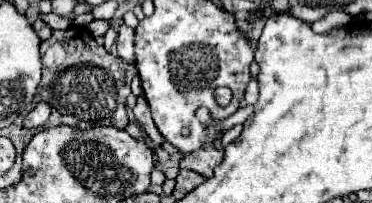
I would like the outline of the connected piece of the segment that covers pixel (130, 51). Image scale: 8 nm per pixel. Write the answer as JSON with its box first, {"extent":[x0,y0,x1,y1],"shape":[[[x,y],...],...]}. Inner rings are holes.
{"extent":[116,24,134,64],"shape":[[[126,24],[120,26],[118,30],[118,40],[116,40],[116,50],[118,50],[118,56],[122,60],[126,60],[128,64],[134,64],[134,30],[128,28]]]}

